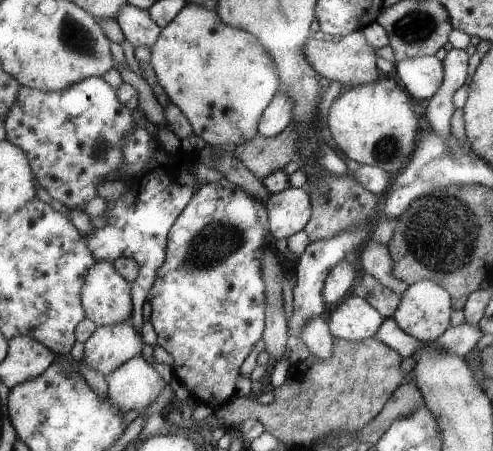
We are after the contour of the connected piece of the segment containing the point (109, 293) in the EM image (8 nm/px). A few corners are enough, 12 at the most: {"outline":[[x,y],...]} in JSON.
{"outline":[[112,261],[88,272],[83,302],[99,327],[132,318],[134,285]]}

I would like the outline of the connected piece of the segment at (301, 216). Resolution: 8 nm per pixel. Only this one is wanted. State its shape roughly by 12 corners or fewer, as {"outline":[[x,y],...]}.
{"outline":[[288,187],[268,196],[275,239],[300,232],[314,210],[311,193]]}

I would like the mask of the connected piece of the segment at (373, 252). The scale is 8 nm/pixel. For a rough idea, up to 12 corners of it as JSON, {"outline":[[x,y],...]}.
{"outline":[[369,239],[361,254],[363,272],[404,294],[409,285],[392,276],[388,247]]}

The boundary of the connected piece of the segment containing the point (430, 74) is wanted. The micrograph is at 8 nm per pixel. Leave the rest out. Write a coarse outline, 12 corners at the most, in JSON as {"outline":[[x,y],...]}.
{"outline":[[436,55],[395,62],[394,74],[416,98],[430,99],[443,84]]}

